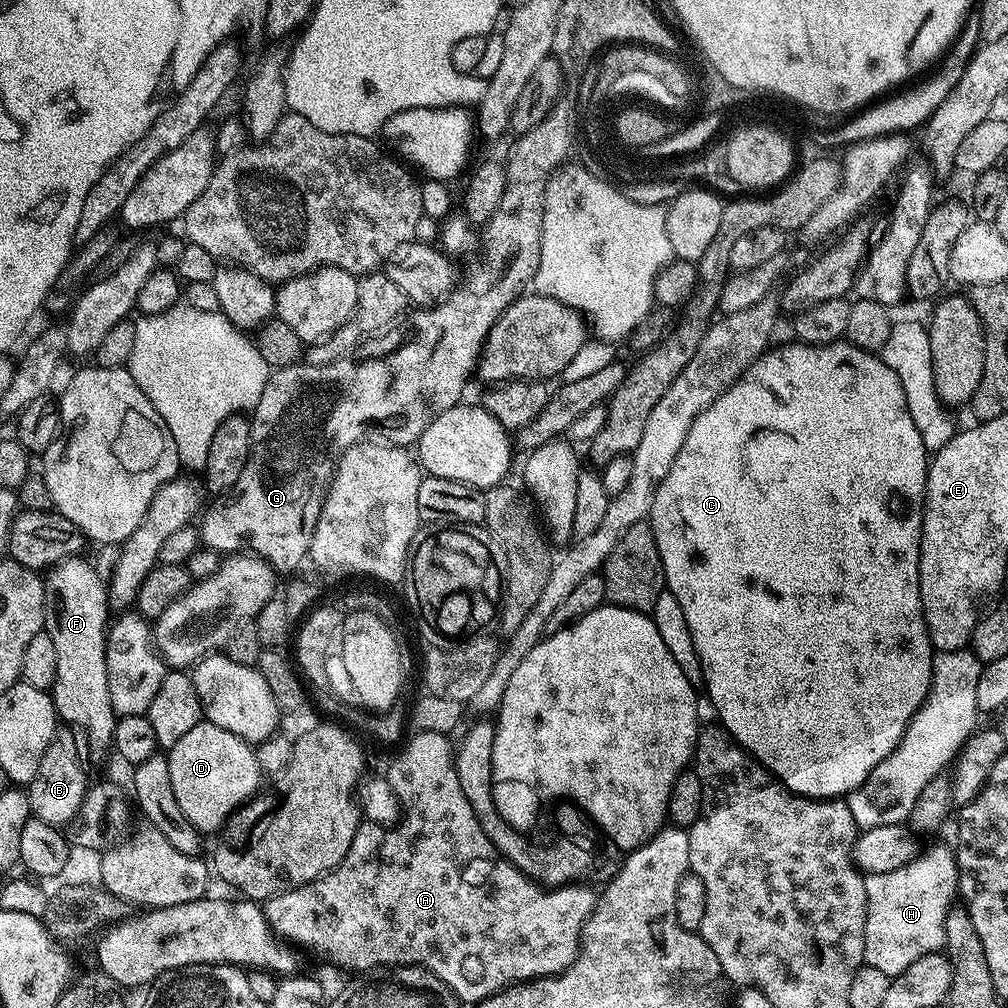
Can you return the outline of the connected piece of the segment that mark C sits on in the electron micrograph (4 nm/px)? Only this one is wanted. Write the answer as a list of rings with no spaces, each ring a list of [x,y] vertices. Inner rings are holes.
[[[799,342],[773,347],[758,357],[732,385],[720,395],[712,405],[698,418],[694,418],[694,426],[690,426],[690,434],[686,434],[686,442],[682,442],[682,450],[678,450],[678,458],[674,458],[674,466],[670,466],[670,474],[662,478],[658,490],[654,494],[650,523],[654,542],[658,542],[658,554],[664,567],[664,582],[667,591],[678,598],[678,606],[682,606],[682,614],[686,614],[686,626],[690,626],[690,638],[694,638],[694,650],[698,650],[698,658],[702,666],[702,688],[708,691],[708,700],[716,707],[716,716],[720,719],[719,727],[727,732],[752,759],[760,763],[765,772],[771,774],[787,791],[798,796],[809,798],[844,798],[853,792],[897,746],[906,734],[906,728],[914,718],[914,714],[922,706],[932,681],[932,657],[934,649],[928,627],[924,621],[922,598],[920,597],[920,539],[922,538],[922,522],[924,521],[924,491],[928,485],[928,466],[930,453],[922,442],[922,434],[918,434],[918,426],[914,426],[914,418],[910,418],[910,410],[906,406],[906,394],[902,394],[902,382],[898,382],[898,374],[886,366],[875,352],[866,352],[847,342],[835,344],[808,344]]]

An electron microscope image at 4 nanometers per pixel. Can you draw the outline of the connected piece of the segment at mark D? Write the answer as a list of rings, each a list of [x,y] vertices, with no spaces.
[[[202,722],[194,726],[172,748],[167,749],[170,786],[174,786],[174,798],[182,806],[182,814],[201,834],[219,833],[228,817],[237,808],[257,795],[262,773],[253,745],[247,740],[222,730],[222,726]]]

